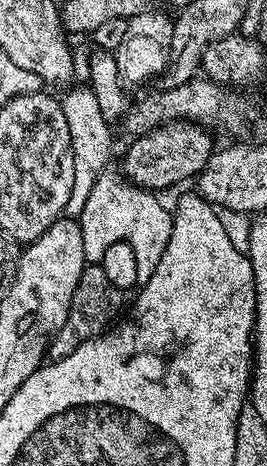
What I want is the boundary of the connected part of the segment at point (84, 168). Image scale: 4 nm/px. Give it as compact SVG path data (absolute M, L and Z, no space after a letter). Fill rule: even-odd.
M91 89L76 91L62 103L62 127L68 130L68 143L72 146L72 188L67 188L64 199L64 215L79 217L94 185L105 174L104 166L108 163L110 135L109 120L102 113L98 97L94 97Z

